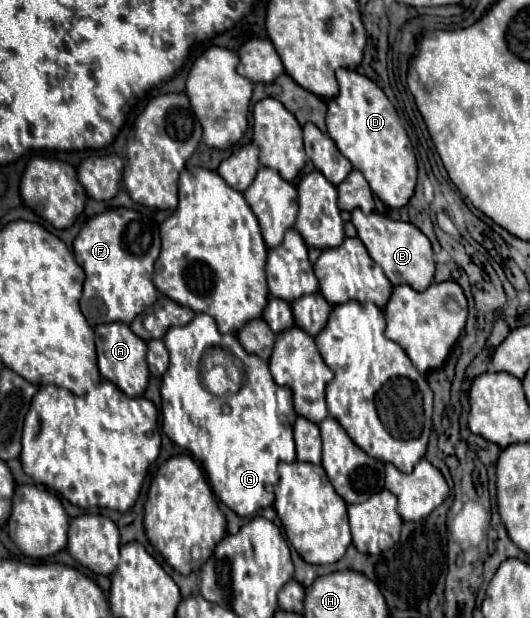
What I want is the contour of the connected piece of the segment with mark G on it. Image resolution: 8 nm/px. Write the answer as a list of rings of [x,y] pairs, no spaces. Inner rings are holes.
[[[197,313],[195,319],[183,327],[171,327],[163,341],[165,341],[165,347],[171,357],[171,365],[169,365],[167,373],[163,375],[163,385],[161,385],[161,397],[163,397],[161,413],[163,413],[165,435],[179,447],[187,449],[201,463],[215,495],[237,515],[249,517],[255,511],[273,505],[273,497],[275,497],[273,489],[277,483],[277,465],[281,461],[285,461],[285,463],[295,461],[293,423],[295,423],[297,415],[291,407],[291,391],[287,387],[279,387],[273,381],[267,363],[263,359],[259,359],[257,355],[247,353],[235,335],[219,333],[215,319],[211,319],[211,315],[207,315],[207,313]],[[207,347],[225,347],[243,361],[247,377],[235,395],[215,397],[205,389],[201,375],[199,375],[199,359]]]

